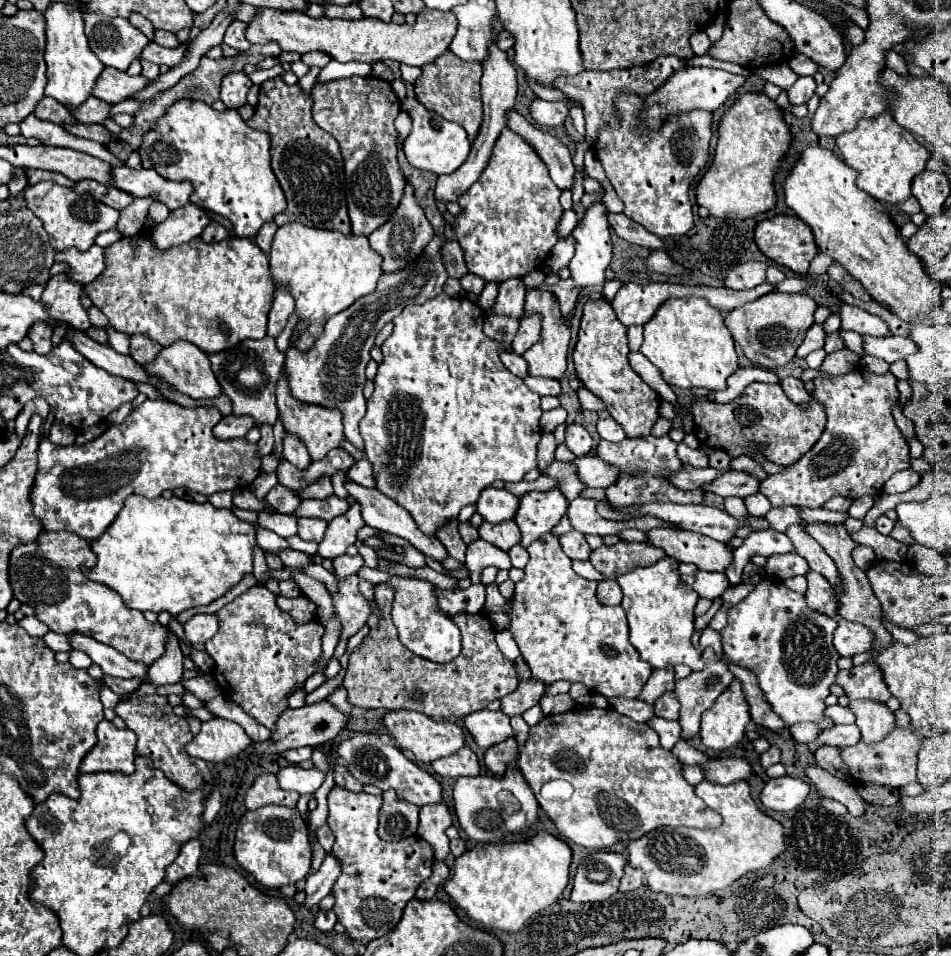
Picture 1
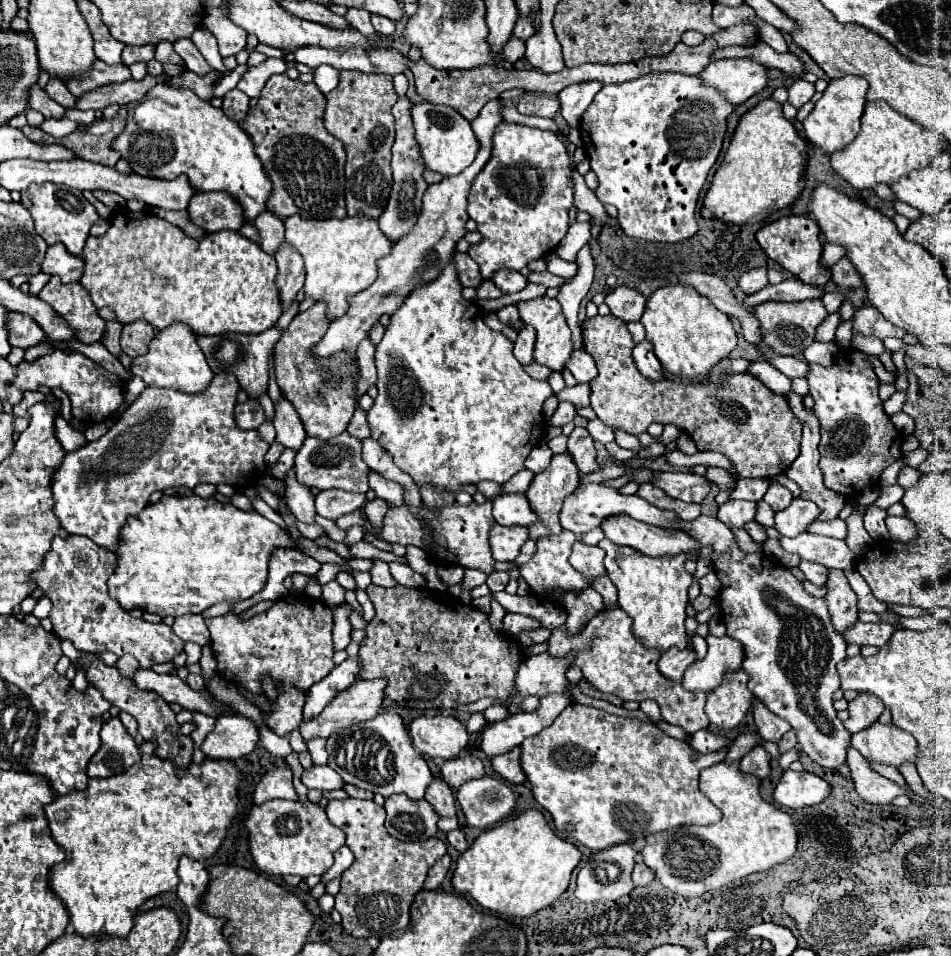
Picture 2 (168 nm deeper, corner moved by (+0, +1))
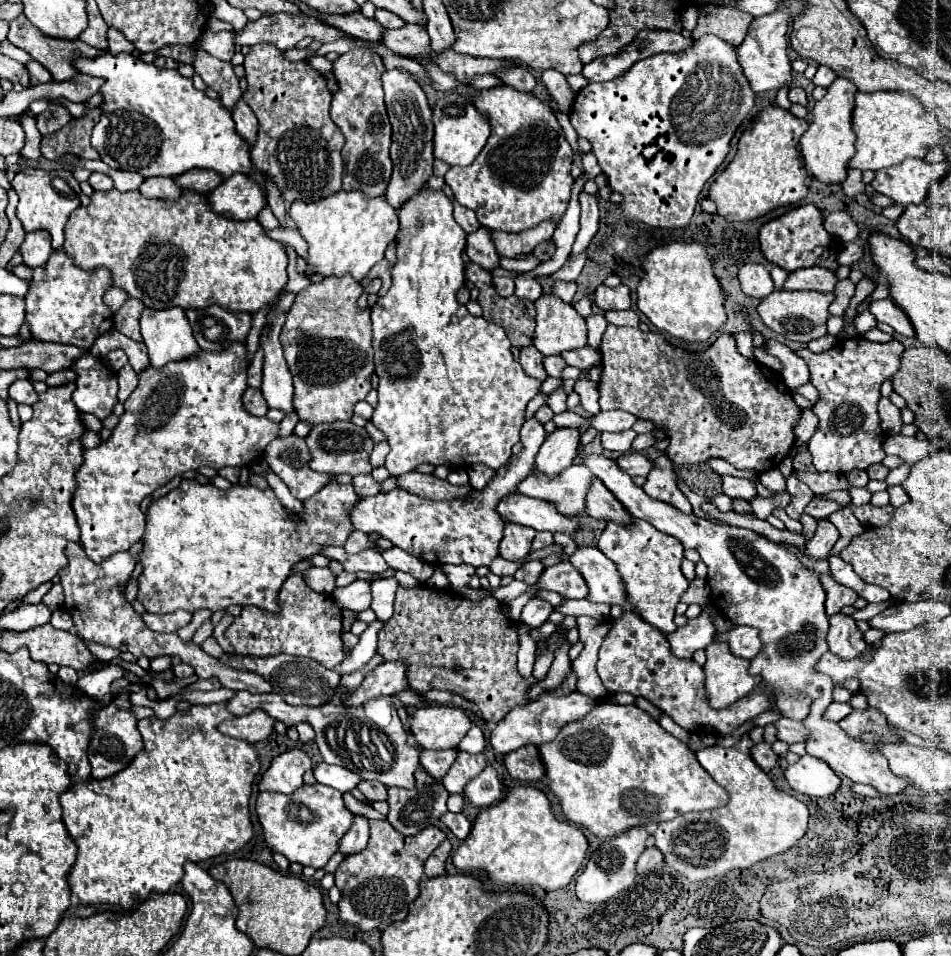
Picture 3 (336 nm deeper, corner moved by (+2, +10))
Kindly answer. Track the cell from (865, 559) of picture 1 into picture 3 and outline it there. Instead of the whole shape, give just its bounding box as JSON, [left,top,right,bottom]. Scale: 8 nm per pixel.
[850,487,872,507]

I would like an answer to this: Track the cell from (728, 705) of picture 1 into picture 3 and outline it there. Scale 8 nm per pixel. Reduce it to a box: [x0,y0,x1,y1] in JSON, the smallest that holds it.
[704,643,760,709]

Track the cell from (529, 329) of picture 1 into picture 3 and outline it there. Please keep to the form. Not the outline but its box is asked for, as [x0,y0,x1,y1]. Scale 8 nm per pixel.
[520,345,546,381]

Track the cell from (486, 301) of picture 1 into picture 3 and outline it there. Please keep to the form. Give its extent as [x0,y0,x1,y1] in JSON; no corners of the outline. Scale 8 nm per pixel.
[534,295,586,355]

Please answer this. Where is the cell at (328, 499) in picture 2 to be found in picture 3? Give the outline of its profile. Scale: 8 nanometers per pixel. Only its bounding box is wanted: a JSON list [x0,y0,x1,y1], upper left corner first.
[352,475,380,497]

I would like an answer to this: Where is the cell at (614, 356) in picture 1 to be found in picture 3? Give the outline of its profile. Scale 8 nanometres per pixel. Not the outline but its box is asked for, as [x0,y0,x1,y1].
[600,325,800,473]

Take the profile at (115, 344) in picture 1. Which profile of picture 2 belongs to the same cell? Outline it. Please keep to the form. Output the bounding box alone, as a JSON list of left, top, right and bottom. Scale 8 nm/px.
[132,322,214,394]

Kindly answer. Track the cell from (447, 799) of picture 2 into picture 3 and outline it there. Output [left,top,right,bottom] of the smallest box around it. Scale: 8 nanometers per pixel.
[420,749,456,781]

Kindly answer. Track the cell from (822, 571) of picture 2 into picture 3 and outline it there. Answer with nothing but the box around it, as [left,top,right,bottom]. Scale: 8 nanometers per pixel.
[806,521,838,561]

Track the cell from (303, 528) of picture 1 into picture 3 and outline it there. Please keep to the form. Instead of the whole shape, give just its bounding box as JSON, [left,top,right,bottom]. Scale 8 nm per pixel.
[264,435,330,501]

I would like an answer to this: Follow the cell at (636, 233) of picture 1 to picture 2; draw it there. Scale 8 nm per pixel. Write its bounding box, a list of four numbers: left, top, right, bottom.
[572,170,608,222]

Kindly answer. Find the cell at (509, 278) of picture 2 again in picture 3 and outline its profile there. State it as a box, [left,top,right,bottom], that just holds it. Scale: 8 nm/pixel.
[466,227,500,273]

